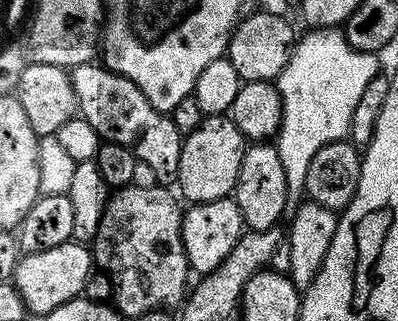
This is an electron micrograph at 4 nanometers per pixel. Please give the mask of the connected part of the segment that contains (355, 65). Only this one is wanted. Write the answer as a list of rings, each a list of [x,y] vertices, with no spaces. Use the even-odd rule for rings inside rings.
[[[335,26],[313,28],[297,40],[286,67],[276,80],[283,103],[283,121],[274,144],[285,172],[290,205],[301,202],[308,165],[317,151],[347,136],[350,119],[362,92],[380,72],[378,60],[375,53],[358,52],[350,47],[343,30]]]

